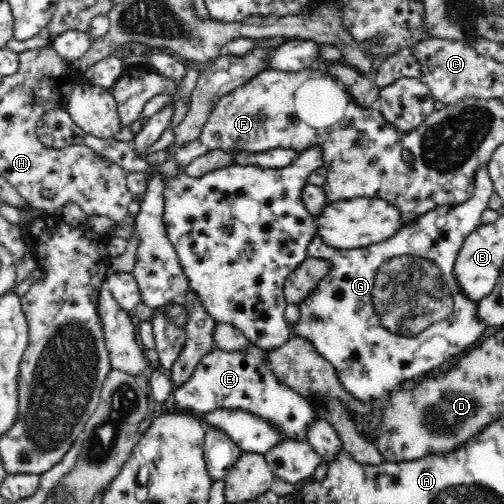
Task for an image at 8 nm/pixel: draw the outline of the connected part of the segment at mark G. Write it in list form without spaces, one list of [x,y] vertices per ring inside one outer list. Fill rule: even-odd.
[[[486,166],[476,171],[474,194],[464,204],[435,208],[415,221],[404,225],[393,237],[382,242],[351,249],[328,246],[316,235],[307,248],[307,256],[322,259],[329,264],[328,275],[300,303],[300,318],[292,324],[293,336],[307,338],[314,348],[336,370],[338,382],[362,405],[379,401],[386,393],[398,388],[400,382],[411,380],[438,369],[454,355],[478,344],[487,324],[478,314],[476,300],[463,295],[457,283],[454,264],[465,238],[481,225],[482,213],[488,209],[488,200],[494,185]]]

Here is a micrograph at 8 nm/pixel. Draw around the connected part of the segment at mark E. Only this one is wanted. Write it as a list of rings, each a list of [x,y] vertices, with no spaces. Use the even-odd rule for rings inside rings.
[[[255,344],[244,350],[214,348],[200,358],[192,376],[174,392],[181,410],[203,416],[218,409],[246,409],[271,422],[284,436],[295,441],[306,439],[306,426],[317,414],[312,402],[282,384],[267,363],[269,349]]]

